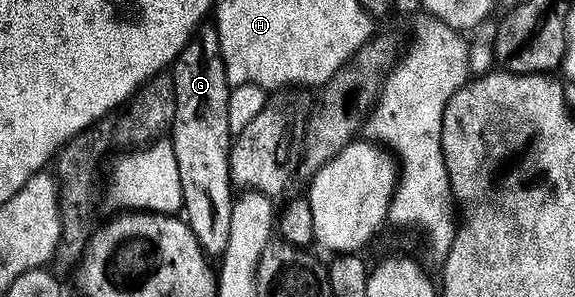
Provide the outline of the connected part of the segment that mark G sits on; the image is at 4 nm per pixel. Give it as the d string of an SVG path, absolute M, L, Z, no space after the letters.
M200 24L190 42L183 47L182 53L172 63L170 70L174 81L174 121L171 122L169 142L174 147L178 173L181 176L183 213L185 221L193 229L194 236L204 252L211 257L222 256L229 241L229 228L232 221L234 203L233 184L231 182L230 154L233 136L229 129L229 93L231 86L225 77L224 61L220 56L220 37L214 24Z

